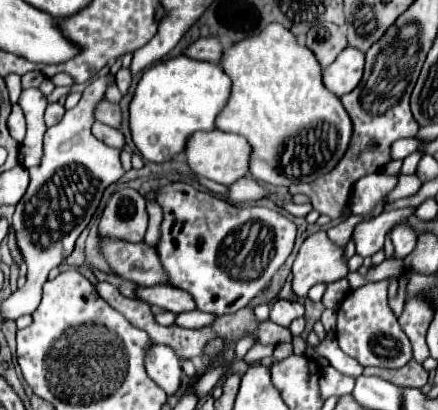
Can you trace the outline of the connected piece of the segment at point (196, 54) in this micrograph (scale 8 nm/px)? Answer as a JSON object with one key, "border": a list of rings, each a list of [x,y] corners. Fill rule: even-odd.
{"border":[[[204,37],[194,41],[188,49],[184,49],[184,55],[190,59],[198,61],[210,61],[210,63],[220,63],[222,57],[222,45],[216,37]]]}

